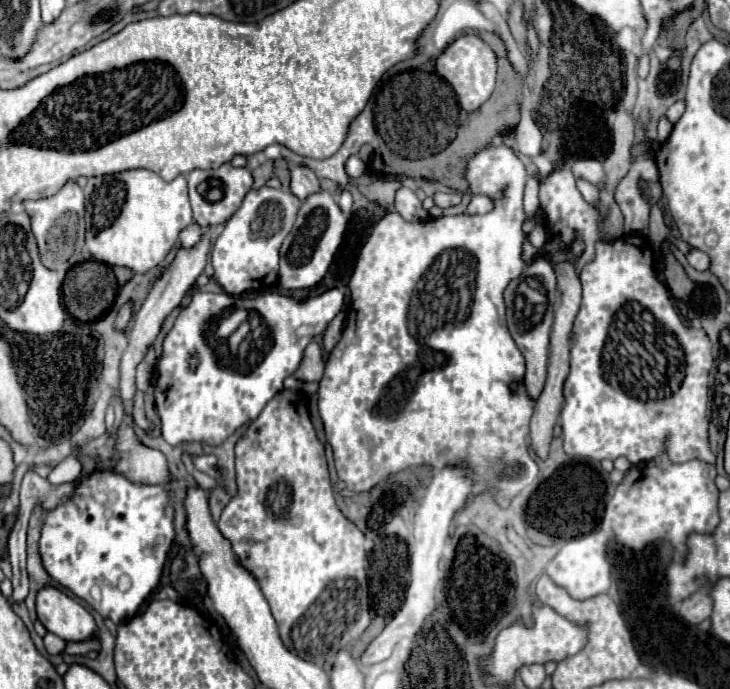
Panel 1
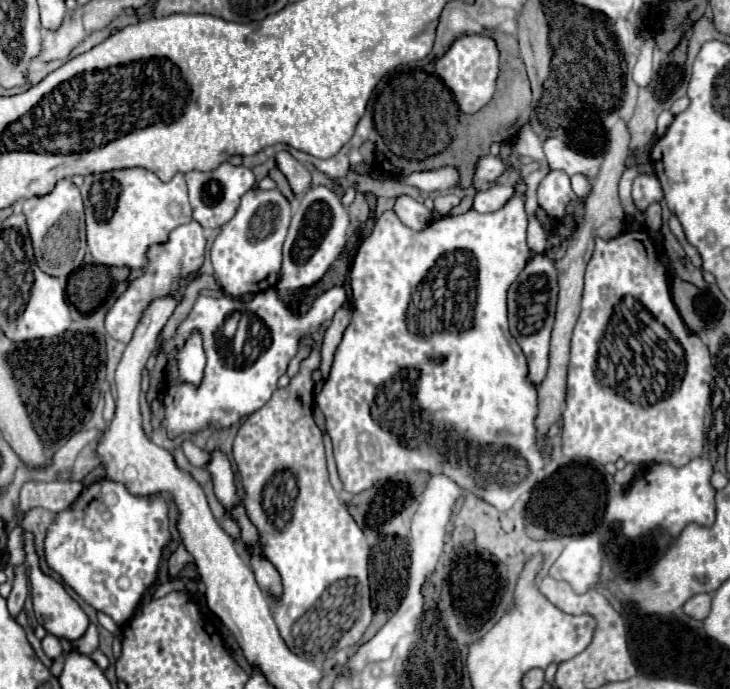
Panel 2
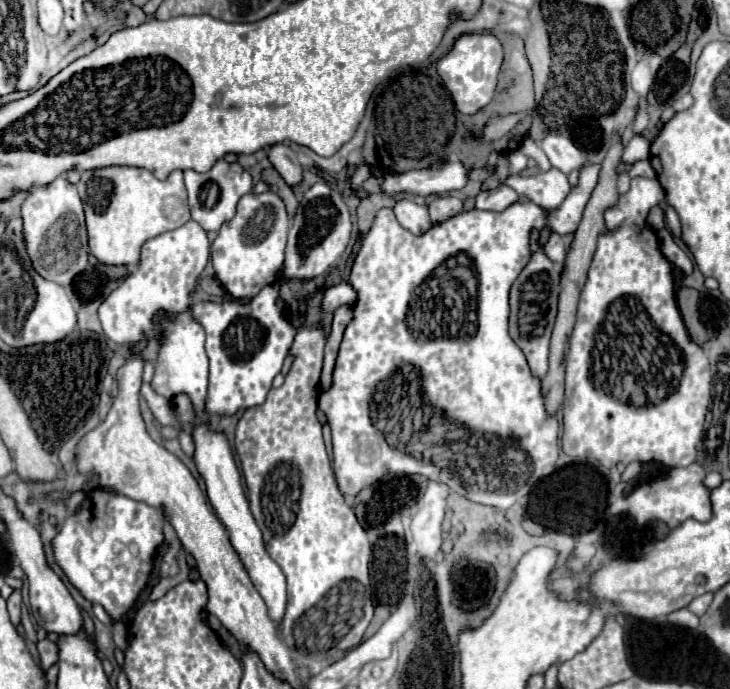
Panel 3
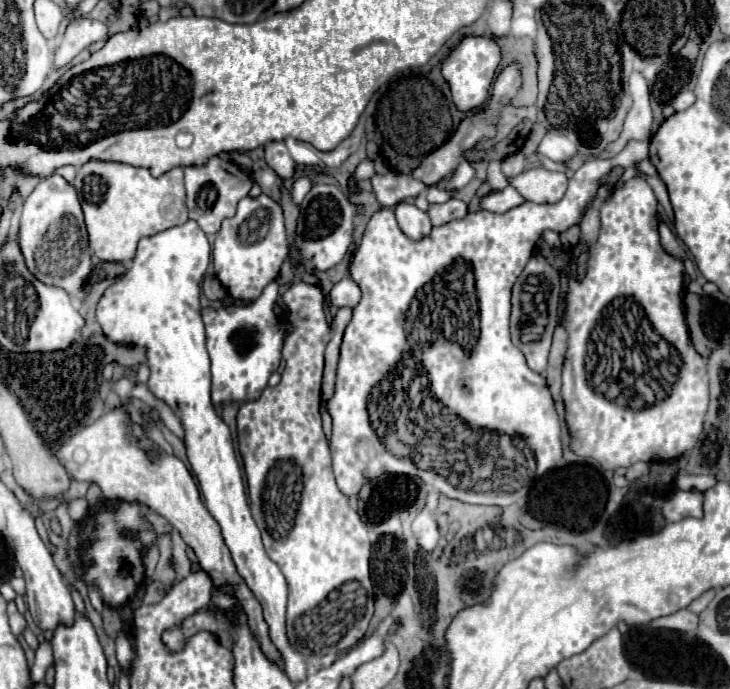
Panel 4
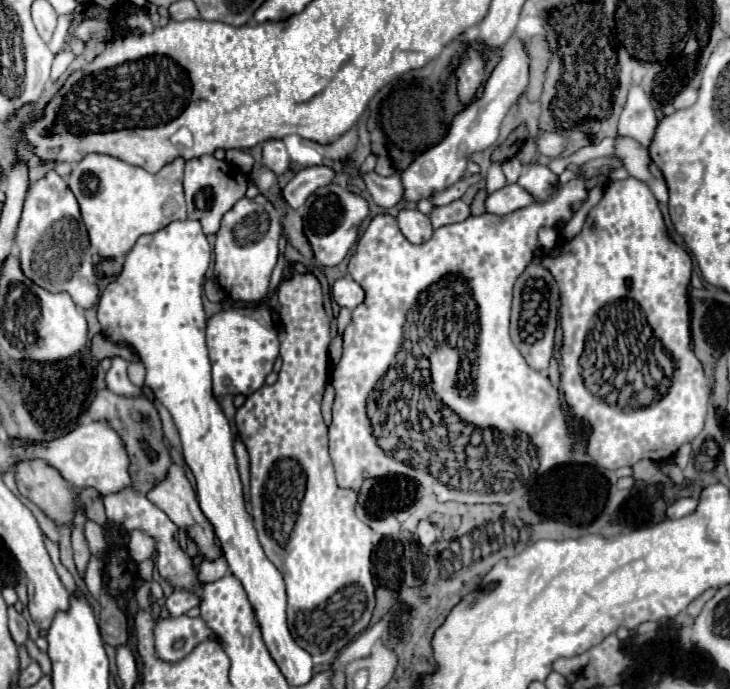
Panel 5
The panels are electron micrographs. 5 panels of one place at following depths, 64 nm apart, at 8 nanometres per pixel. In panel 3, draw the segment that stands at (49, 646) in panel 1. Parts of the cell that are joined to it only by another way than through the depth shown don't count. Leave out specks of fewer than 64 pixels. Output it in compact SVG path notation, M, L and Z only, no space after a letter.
M50 640L38 642L38 654L40 654L40 668L46 672L52 664L56 664L56 644Z

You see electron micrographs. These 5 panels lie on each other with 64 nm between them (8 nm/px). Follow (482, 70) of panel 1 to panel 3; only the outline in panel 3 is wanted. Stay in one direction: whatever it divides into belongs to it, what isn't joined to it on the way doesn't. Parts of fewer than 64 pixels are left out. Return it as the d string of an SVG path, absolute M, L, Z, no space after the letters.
M464 34L456 40L454 48L438 60L438 74L452 94L456 108L468 108L468 104L488 104L494 96L496 76L502 62L502 46L492 34Z

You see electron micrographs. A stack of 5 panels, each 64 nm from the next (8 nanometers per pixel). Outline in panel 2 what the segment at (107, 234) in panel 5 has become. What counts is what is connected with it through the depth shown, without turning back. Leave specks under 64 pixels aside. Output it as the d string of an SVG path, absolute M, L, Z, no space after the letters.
M124 168L90 174L84 176L80 192L86 208L88 250L96 264L144 268L146 248L150 244L164 242L168 232L192 220L184 174L180 172L170 182L162 182L146 168Z

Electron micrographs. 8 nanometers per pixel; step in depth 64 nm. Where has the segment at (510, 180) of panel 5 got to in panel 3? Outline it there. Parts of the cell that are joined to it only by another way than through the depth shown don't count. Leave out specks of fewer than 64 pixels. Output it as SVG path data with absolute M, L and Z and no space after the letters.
M510 152L508 154L508 170L510 170L510 174L520 174L520 172L524 172L526 170L526 162L528 162L528 158L522 154L522 152Z

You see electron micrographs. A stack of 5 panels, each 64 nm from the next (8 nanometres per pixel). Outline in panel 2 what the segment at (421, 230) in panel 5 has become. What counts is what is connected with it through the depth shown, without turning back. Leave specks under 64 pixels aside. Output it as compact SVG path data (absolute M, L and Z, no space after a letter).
M398 196L394 212L400 218L400 222L412 230L424 230L432 222L432 212L410 196Z

